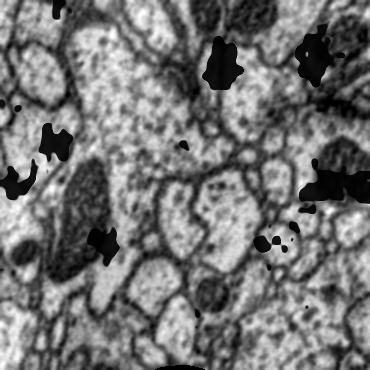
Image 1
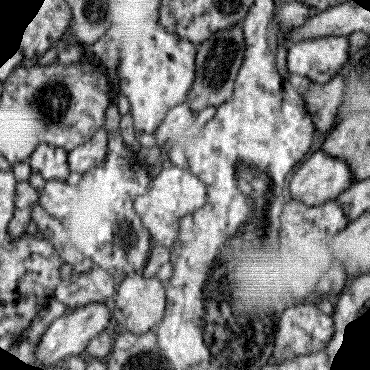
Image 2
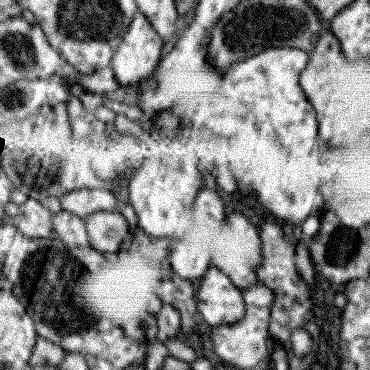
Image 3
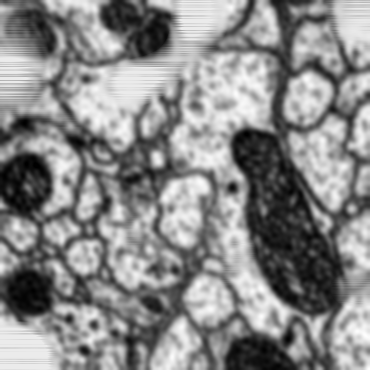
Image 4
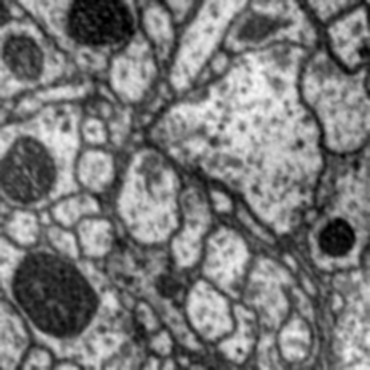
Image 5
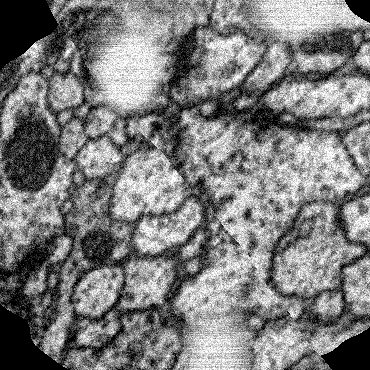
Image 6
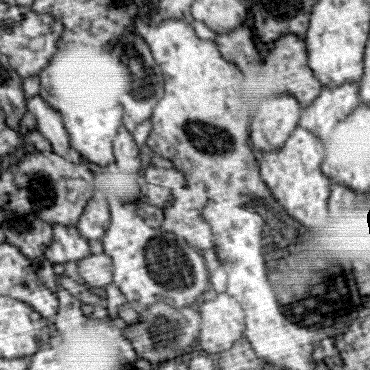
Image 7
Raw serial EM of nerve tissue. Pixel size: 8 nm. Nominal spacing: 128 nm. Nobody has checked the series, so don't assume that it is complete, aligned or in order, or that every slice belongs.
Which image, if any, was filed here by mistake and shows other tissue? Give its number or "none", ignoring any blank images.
none

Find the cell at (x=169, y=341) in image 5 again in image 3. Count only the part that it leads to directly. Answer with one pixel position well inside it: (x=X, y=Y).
(x=169, y=320)

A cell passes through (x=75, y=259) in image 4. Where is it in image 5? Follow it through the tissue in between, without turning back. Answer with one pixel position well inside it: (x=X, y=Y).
(x=97, y=236)

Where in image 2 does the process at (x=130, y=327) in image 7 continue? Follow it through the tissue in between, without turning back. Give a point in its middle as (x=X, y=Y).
(x=97, y=285)

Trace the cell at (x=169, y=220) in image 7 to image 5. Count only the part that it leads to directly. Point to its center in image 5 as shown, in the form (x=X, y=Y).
(x=186, y=247)

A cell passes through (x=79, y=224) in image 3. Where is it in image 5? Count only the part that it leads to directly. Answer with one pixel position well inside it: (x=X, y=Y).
(x=64, y=241)

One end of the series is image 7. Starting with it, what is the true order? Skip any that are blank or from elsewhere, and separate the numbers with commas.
7, 2, 4, 1, 6, 5, 3

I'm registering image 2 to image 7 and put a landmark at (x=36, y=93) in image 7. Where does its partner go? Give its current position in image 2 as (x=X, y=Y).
(x=114, y=39)

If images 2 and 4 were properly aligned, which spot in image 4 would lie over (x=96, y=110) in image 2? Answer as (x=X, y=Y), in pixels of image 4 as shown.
(x=70, y=166)

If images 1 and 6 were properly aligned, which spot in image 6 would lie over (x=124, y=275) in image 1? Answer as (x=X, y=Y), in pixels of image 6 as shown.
(x=161, y=302)

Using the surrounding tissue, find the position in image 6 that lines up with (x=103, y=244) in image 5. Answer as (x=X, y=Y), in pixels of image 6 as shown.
(x=100, y=168)

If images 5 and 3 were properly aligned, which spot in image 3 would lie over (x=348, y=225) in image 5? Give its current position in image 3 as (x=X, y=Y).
(x=357, y=233)

